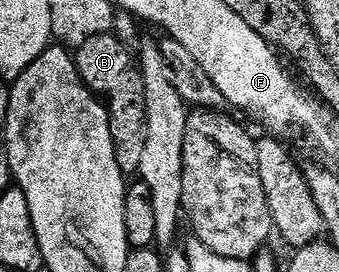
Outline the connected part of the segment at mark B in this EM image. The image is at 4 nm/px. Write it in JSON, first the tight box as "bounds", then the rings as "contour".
{"bounds":[73,33,147,152],"contour":[[[108,33],[89,37],[89,41],[85,41],[85,45],[81,45],[74,52],[73,58],[84,85],[100,100],[105,101],[109,112],[109,129],[113,133],[116,152],[143,151],[147,136],[145,89],[132,48],[126,47],[113,33]]]}

